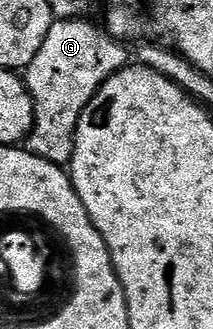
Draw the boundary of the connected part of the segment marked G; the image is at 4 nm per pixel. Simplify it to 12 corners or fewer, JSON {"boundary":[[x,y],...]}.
{"boundary":[[54,19],[23,72],[27,151],[73,159],[83,110],[131,60],[87,21]]}

